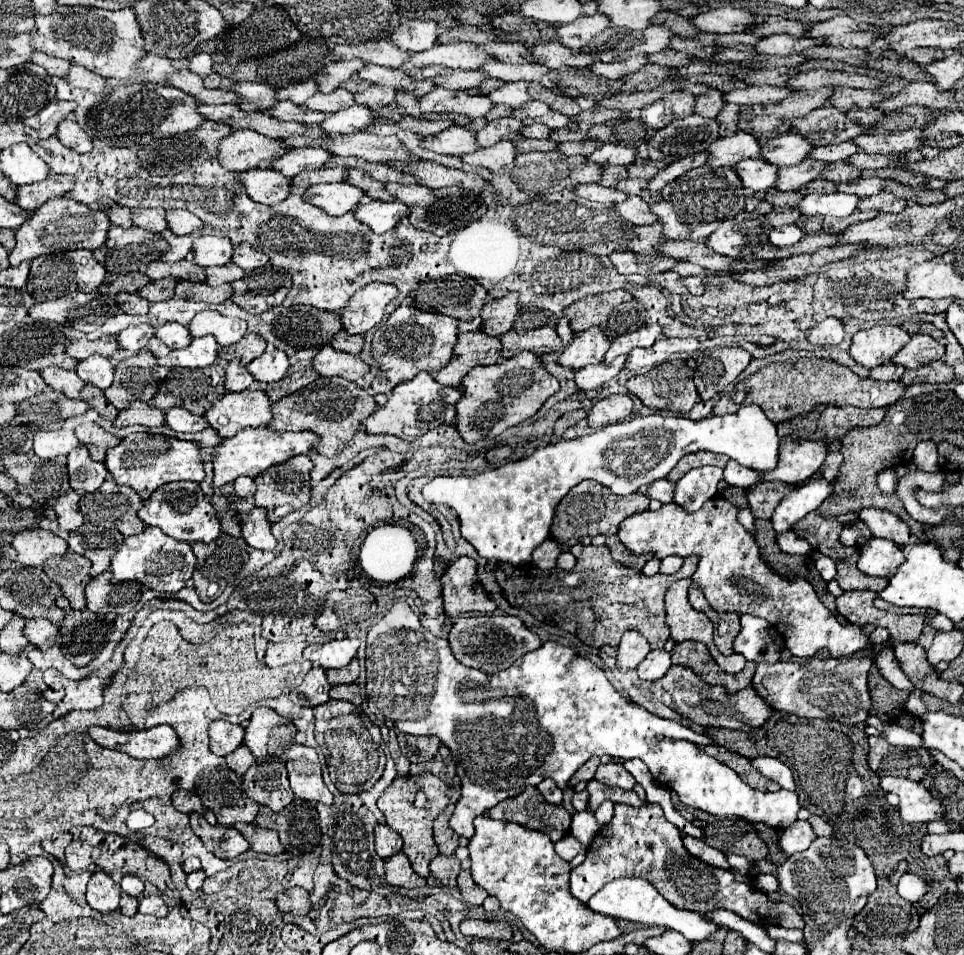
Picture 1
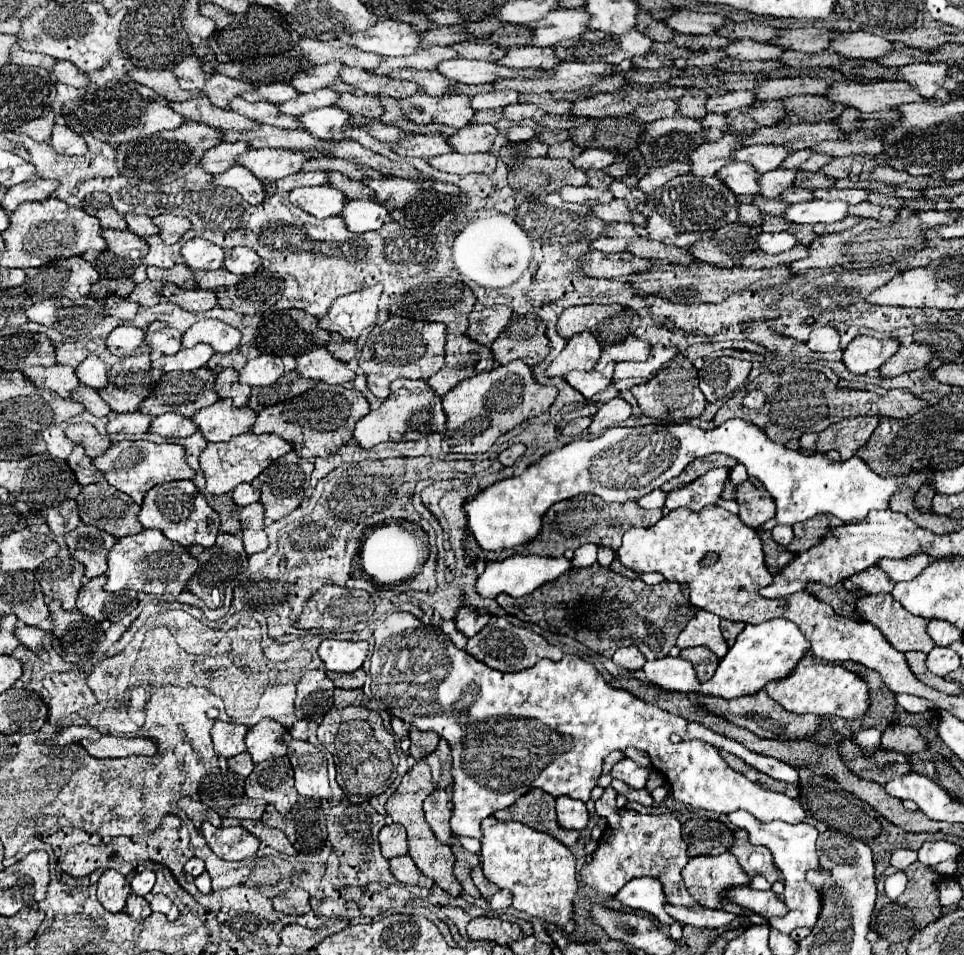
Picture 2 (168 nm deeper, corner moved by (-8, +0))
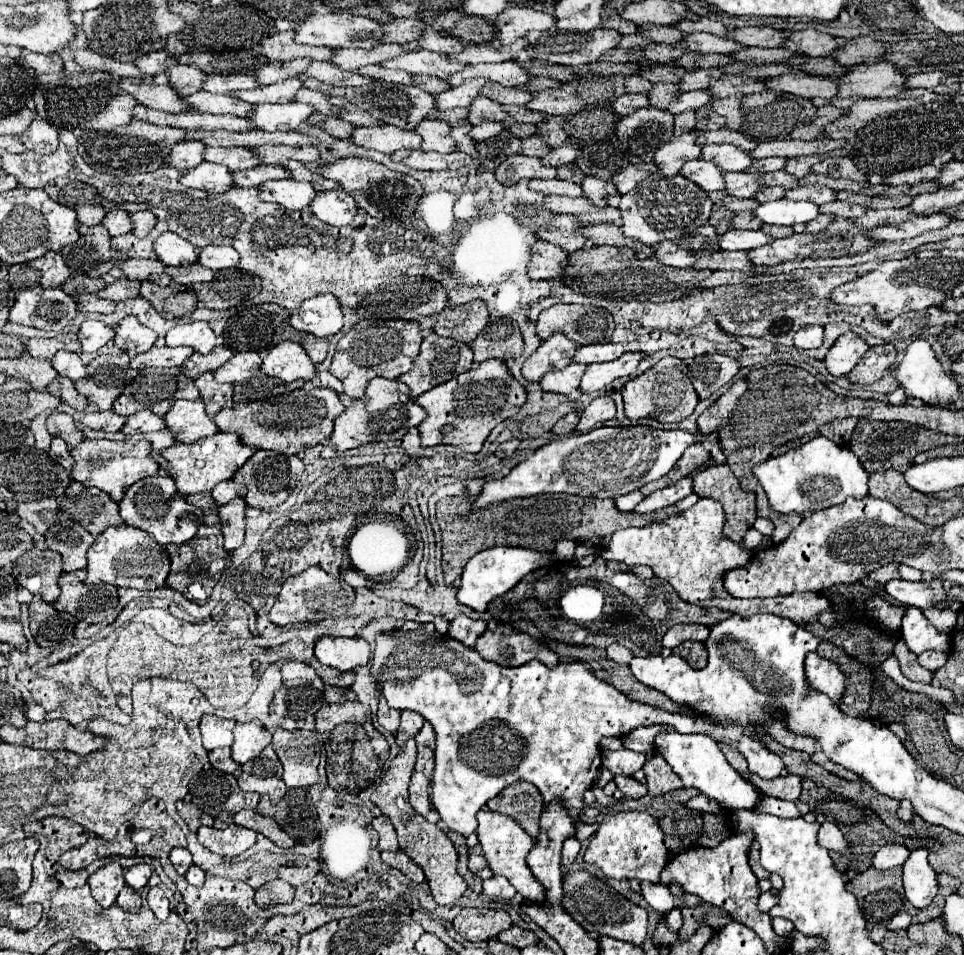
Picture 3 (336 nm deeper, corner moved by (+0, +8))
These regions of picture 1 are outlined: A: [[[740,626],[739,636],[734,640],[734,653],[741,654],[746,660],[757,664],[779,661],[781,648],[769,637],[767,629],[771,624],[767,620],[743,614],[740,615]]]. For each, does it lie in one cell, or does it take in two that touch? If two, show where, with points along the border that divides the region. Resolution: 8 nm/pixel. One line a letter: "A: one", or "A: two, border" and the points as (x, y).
A: one

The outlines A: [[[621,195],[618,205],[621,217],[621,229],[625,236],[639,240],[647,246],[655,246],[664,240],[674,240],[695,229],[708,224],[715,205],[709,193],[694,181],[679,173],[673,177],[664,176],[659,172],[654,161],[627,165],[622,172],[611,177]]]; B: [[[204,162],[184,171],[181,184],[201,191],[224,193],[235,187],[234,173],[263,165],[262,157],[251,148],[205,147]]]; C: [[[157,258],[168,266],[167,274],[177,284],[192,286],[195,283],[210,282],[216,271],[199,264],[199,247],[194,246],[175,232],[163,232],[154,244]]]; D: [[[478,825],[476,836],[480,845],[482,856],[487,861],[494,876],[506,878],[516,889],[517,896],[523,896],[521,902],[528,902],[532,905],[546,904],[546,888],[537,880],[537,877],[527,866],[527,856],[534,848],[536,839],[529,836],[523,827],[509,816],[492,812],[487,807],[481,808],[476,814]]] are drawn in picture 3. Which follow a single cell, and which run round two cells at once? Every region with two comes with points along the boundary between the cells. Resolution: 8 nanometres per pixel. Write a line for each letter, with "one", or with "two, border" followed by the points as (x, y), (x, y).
A: two, border (658, 171), (651, 173), (634, 188), (621, 195)
B: two, border (204, 161), (222, 162), (233, 173)
C: two, border (197, 261), (188, 265), (170, 265), (168, 267)
D: one

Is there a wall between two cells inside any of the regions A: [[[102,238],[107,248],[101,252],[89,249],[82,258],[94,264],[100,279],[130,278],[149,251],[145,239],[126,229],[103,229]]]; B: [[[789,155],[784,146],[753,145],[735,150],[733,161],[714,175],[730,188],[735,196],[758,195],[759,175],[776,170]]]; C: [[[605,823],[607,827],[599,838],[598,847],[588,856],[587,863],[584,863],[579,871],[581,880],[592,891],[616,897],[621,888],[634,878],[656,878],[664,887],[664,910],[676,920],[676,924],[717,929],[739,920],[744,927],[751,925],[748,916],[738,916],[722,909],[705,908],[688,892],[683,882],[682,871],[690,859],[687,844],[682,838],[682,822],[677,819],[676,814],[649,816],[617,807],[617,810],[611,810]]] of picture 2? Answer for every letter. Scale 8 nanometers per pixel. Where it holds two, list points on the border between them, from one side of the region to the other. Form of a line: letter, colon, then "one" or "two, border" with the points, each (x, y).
A: one
B: two, border (733, 161), (744, 161), (759, 174)
C: two, border (666, 903), (684, 906), (698, 903)

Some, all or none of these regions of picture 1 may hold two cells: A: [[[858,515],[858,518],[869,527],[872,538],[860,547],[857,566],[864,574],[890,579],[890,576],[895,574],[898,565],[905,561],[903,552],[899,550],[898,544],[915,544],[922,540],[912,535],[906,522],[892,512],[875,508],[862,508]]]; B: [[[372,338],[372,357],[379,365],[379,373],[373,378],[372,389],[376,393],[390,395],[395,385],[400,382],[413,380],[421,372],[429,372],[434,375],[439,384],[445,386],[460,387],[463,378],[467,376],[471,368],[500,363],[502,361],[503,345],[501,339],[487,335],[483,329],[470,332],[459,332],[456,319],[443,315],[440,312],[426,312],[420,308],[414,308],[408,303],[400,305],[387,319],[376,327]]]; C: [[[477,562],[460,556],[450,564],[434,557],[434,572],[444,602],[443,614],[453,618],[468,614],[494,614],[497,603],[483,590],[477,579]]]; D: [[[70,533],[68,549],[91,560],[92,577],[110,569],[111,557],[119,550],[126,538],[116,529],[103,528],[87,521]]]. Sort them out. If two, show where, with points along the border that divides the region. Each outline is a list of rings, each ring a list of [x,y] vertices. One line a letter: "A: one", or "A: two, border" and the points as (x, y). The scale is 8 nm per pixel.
A: two, border (872, 537), (883, 537), (897, 545)
B: two, border (460, 333), (456, 336), (456, 343), (450, 360), (434, 375)
C: one
D: one

